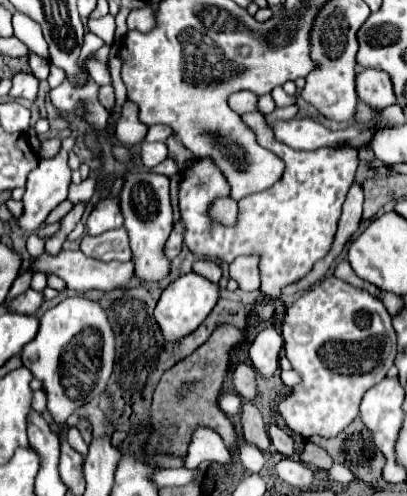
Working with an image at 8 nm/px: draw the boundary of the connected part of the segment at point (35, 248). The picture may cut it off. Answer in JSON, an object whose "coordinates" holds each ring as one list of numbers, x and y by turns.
{"coordinates":[[36,233,29,236,26,242,26,249,30,256,36,258,45,251,45,243,50,237,39,238]]}

